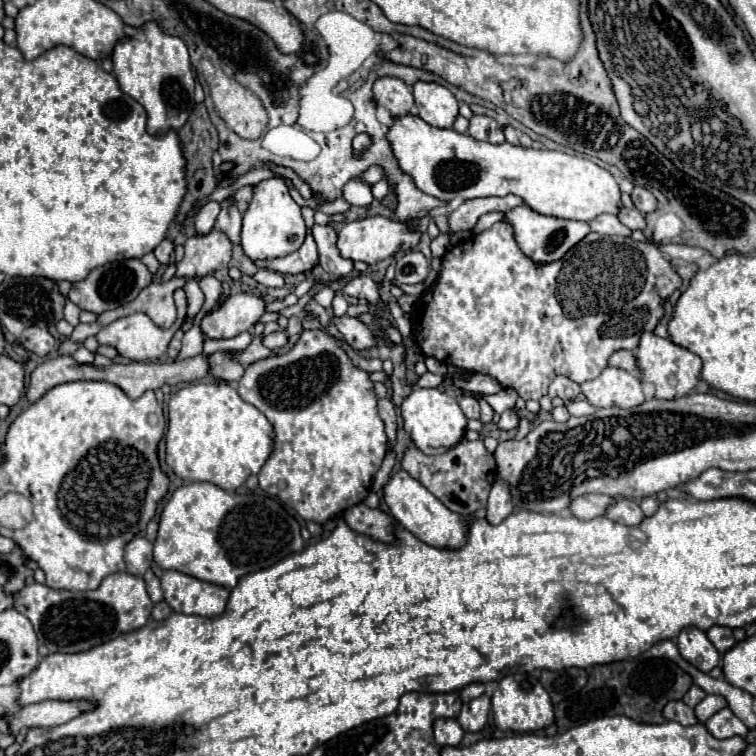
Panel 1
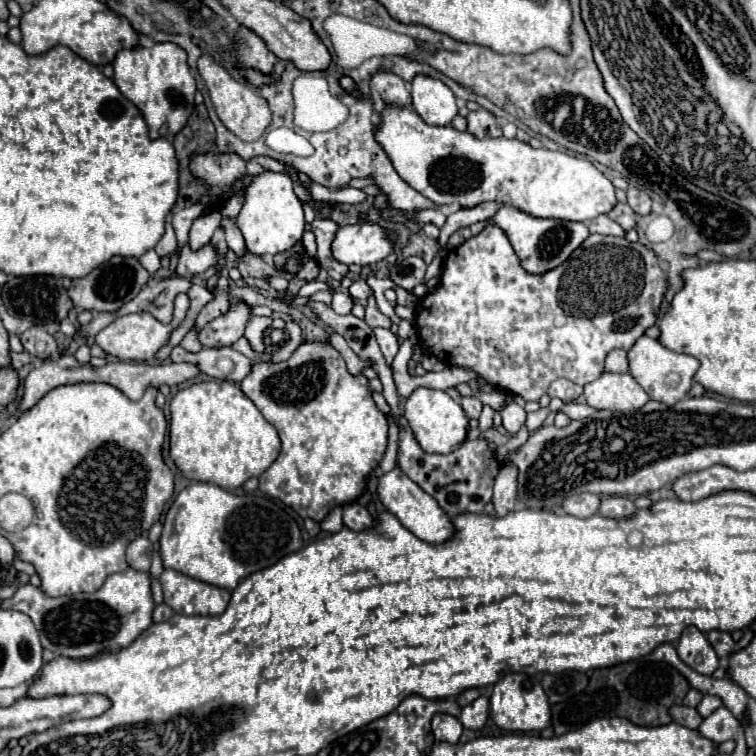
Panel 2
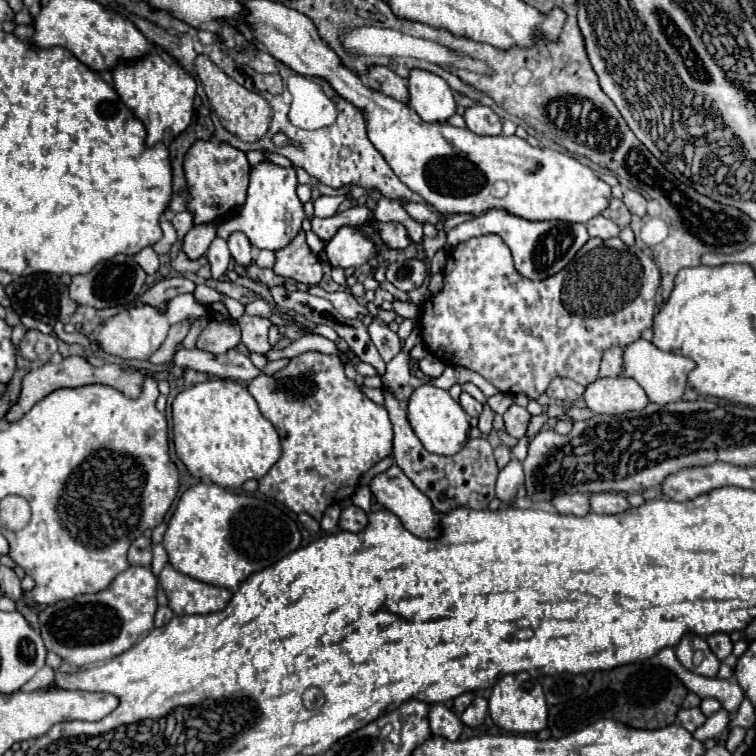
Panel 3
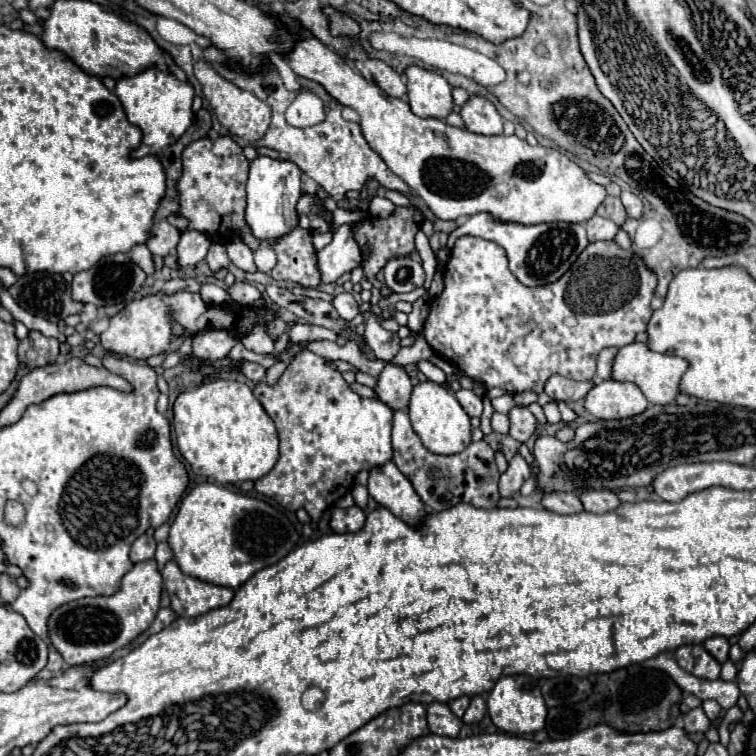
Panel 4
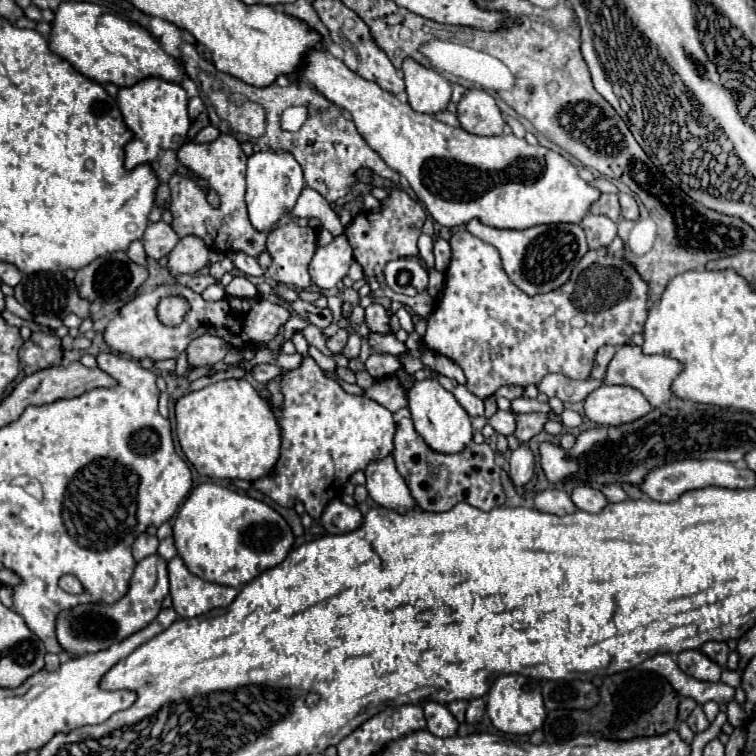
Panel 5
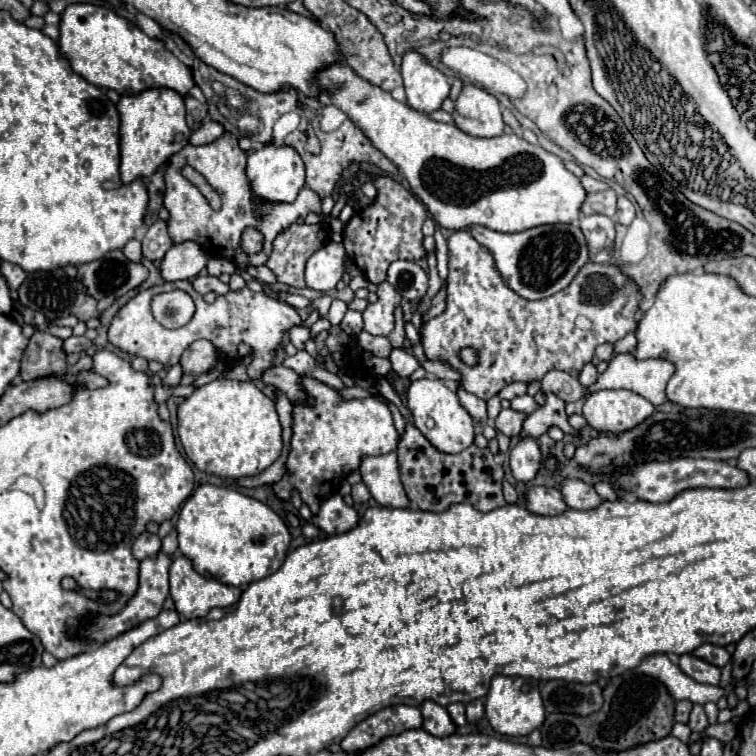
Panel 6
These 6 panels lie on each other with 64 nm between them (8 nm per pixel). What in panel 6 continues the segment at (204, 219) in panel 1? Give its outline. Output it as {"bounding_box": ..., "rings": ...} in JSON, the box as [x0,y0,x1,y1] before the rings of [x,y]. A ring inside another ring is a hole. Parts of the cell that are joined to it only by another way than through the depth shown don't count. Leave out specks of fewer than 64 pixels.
{"bounding_box":[162,240,208,282],"rings":[[[186,240],[184,244],[174,244],[164,260],[162,260],[162,278],[168,282],[176,280],[190,280],[200,274],[200,270],[206,266],[208,254],[200,248],[200,244]]]}

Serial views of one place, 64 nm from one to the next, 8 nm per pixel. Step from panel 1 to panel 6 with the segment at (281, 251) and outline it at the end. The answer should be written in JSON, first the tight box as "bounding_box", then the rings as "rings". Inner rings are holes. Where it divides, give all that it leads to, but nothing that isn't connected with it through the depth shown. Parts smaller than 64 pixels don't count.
{"bounding_box":[246,144,304,202],"rings":[[[268,144],[262,150],[256,150],[248,156],[246,176],[248,176],[254,200],[258,200],[258,202],[294,202],[298,192],[304,186],[304,164],[294,148]]]}

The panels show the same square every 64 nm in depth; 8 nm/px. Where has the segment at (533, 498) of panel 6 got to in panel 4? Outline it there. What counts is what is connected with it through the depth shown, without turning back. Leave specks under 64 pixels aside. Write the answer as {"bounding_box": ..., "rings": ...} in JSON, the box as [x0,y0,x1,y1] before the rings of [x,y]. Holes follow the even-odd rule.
{"bounding_box":[542,492,584,514],"rings":[[[552,492],[552,494],[544,494],[542,498],[544,508],[556,512],[556,514],[578,514],[584,510],[578,494],[574,492]]]}

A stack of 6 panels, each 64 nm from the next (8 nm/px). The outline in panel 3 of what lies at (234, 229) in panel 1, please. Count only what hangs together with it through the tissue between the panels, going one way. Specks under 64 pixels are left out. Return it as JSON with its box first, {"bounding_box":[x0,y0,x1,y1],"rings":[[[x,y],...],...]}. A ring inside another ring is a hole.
{"bounding_box":[228,232,252,266],"rings":[[[232,232],[230,238],[228,238],[228,248],[230,248],[230,254],[232,258],[242,264],[242,266],[248,266],[250,260],[252,260],[252,246],[248,242],[248,238],[242,234],[242,232]]]}

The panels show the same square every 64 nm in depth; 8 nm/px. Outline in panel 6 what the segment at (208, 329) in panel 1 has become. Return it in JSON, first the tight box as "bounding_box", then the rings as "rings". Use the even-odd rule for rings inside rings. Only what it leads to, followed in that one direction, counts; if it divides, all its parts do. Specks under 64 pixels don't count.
{"bounding_box":[180,340,220,376],"rings":[[[196,340],[186,348],[186,352],[180,358],[180,364],[184,372],[200,376],[214,368],[220,362],[220,358],[220,352],[216,352],[216,346],[210,340]]]}

